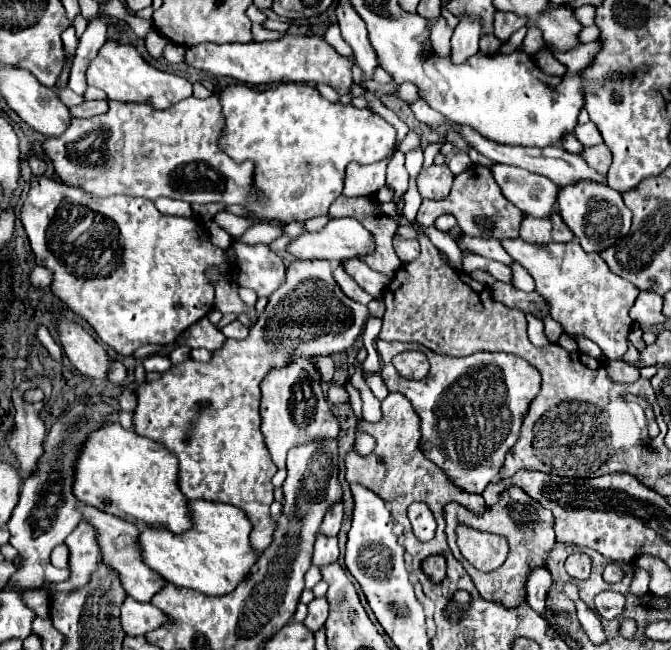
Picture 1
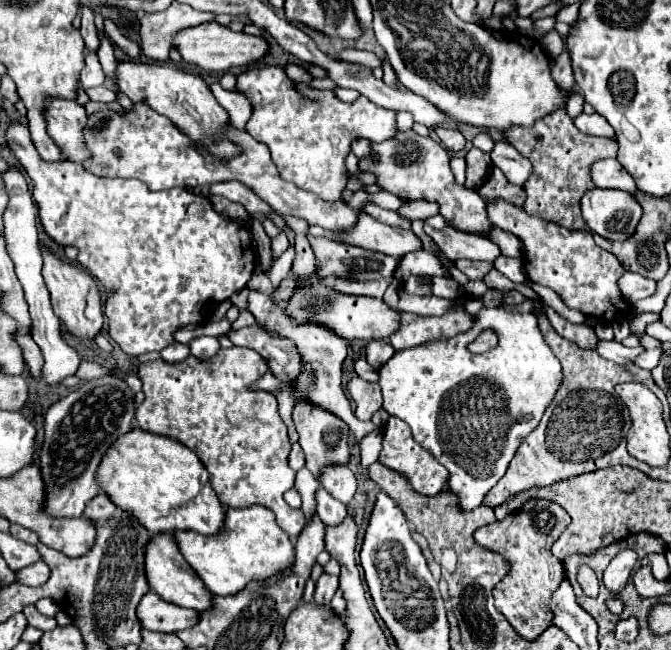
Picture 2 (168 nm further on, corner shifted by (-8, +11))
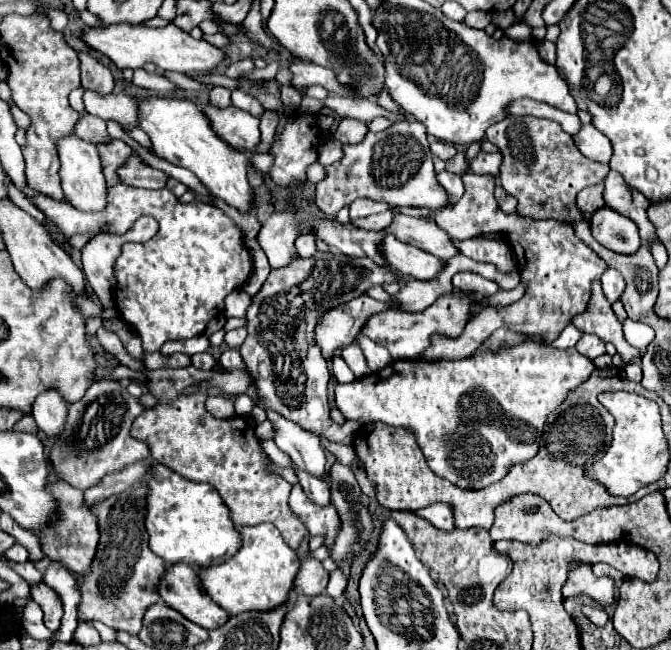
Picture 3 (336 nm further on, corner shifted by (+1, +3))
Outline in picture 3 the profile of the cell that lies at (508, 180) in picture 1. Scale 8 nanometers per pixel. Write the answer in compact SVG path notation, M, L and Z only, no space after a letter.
M479 153L473 161L471 161L471 171L477 175L499 175L499 167L503 163L503 155L497 153Z

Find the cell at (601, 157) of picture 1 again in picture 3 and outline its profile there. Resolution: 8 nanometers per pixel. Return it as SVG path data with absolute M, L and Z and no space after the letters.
M509 115L505 121L491 125L485 137L503 153L499 179L503 189L517 197L519 215L533 219L555 219L565 225L585 221L575 197L581 189L599 185L605 179L605 173L609 173L607 163L587 159L579 153L571 135L565 133L559 123L547 119Z

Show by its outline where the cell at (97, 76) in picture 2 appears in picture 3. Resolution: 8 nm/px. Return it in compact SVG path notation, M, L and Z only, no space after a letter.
M77 87L77 89L73 89L71 95L69 95L71 107L73 107L75 111L79 111L79 113L85 111L85 107L83 107L83 93L85 93L85 87Z

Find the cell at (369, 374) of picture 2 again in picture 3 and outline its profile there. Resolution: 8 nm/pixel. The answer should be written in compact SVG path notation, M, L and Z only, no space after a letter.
M333 357L333 373L335 373L335 377L337 377L337 381L339 383L349 383L349 381L353 381L355 379L355 375L353 375L353 371L349 369L349 365L345 363L345 359L343 357Z

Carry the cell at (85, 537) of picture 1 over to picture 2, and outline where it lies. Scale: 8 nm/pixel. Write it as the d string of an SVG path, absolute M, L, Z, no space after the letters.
M98 493L94 499L90 499L86 503L86 517L92 519L96 525L100 525L102 521L108 521L116 511L116 505L110 501L110 497L106 497L106 493Z

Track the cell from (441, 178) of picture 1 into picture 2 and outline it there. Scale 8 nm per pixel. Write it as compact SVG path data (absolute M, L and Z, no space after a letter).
M414 129L398 131L396 137L390 137L390 141L370 143L370 151L372 155L358 159L358 169L376 175L376 185L382 191L394 193L408 203L436 201L440 205L440 215L452 221L460 231L480 235L490 229L492 223L486 217L486 203L476 191L468 191L454 181L450 171L450 157L432 137L418 135Z

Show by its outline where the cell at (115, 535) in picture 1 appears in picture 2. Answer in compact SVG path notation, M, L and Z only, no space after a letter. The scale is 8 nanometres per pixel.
M156 535L150 539L148 547L146 547L146 577L150 583L150 589L156 591L162 599L180 605L180 607L190 607L196 611L206 611L212 609L212 601L214 595L206 589L206 585L202 583L202 579L196 577L194 569L186 563L186 559L182 557L178 543L174 539L174 535Z

